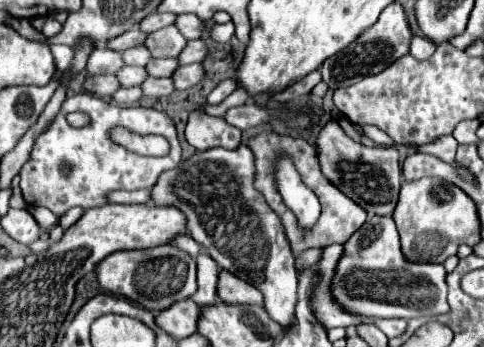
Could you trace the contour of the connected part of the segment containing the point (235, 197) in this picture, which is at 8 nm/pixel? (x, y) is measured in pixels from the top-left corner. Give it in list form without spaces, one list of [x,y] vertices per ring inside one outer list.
[[[239,145],[233,151],[213,147],[193,153],[175,169],[159,175],[157,183],[151,187],[151,201],[159,207],[177,207],[187,217],[191,237],[217,261],[217,265],[229,269],[263,293],[265,311],[283,331],[295,323],[295,257],[279,217],[253,187],[253,153],[247,145]]]

